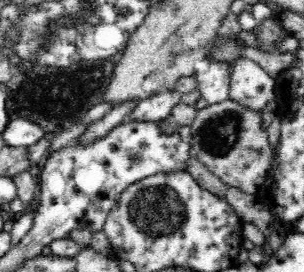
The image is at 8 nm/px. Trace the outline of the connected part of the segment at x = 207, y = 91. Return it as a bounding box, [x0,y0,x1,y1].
[196,62,232,105]

